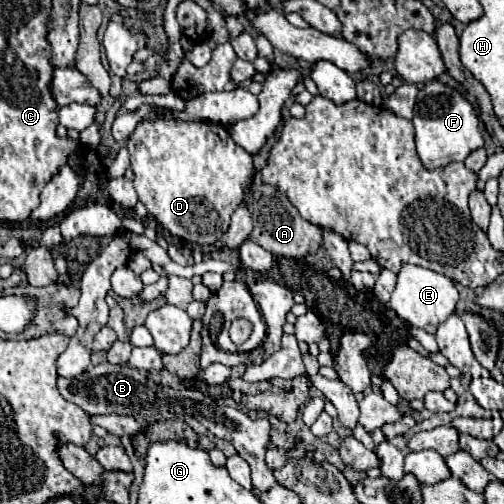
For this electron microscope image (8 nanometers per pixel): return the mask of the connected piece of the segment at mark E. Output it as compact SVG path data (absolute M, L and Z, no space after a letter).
M402 263L402 269L398 271L398 281L392 291L388 307L392 311L396 311L398 317L406 319L410 325L424 329L428 333L434 333L438 329L438 325L444 323L454 313L456 301L458 301L458 291L448 277L444 277L436 271L418 267L418 265Z

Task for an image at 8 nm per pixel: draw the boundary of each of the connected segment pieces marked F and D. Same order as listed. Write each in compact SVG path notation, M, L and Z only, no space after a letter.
M438 81L420 85L412 123L416 129L416 151L428 171L446 167L452 161L464 161L472 151L484 145L476 109L458 91Z
M146 121L136 127L126 147L130 153L130 167L134 171L134 187L138 199L146 205L148 213L166 231L170 231L170 235L196 245L212 245L220 239L222 233L226 233L226 227L230 225L230 215L242 203L244 191L248 189L254 175L252 155L232 141L226 127L206 121Z

